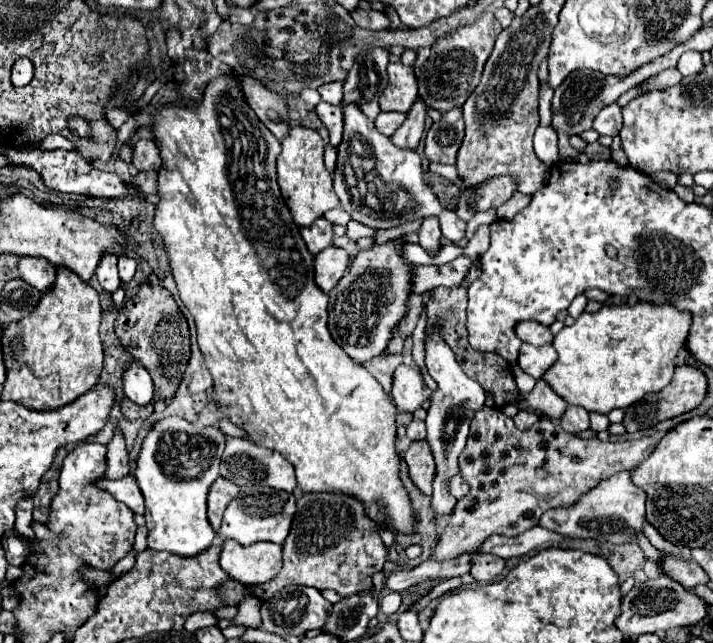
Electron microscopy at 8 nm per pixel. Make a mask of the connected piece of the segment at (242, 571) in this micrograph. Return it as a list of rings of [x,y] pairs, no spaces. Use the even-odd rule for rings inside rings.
[[[225,540],[219,564],[231,578],[247,586],[257,586],[275,578],[281,570],[281,546],[271,542],[241,546],[235,540]]]

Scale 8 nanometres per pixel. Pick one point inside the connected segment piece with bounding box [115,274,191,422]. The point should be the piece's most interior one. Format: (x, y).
(151, 326)

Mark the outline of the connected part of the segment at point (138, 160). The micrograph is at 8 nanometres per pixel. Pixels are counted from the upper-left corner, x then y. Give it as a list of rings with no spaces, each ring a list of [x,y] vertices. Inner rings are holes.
[[[139,140],[135,144],[135,152],[133,152],[133,164],[139,170],[145,172],[157,172],[159,164],[161,164],[161,156],[159,156],[159,148],[153,140]]]

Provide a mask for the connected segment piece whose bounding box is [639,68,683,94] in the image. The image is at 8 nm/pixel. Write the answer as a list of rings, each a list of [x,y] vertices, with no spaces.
[[[669,68],[669,70],[665,70],[665,72],[659,72],[657,76],[651,76],[649,80],[641,82],[639,88],[641,88],[643,94],[655,92],[655,90],[667,90],[667,88],[679,84],[679,80],[683,80],[681,72],[679,72],[677,68]]]

